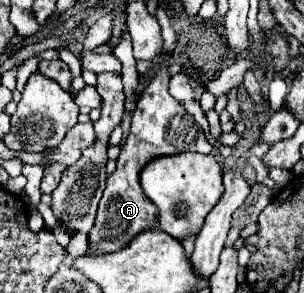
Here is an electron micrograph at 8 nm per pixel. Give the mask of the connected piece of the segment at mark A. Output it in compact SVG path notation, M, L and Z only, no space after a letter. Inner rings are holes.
M162 53L160 57L162 57L160 71L156 73L156 77L150 81L150 85L142 93L142 97L136 105L136 111L132 115L130 135L118 157L116 171L112 175L108 175L106 189L104 189L104 195L98 205L98 215L96 215L94 227L90 229L88 235L75 234L71 238L70 244L65 247L69 255L66 256L63 263L68 267L71 267L78 257L87 253L88 245L94 247L98 253L114 253L114 251L124 249L138 233L154 229L158 225L158 209L144 195L144 191L140 187L140 173L152 159L164 157L164 155L178 155L178 153L186 153L186 151L206 155L206 153L212 153L212 149L214 149L206 141L204 131L194 121L194 117L188 115L174 97L170 97L170 93L168 93L168 79L170 79L168 53Z

